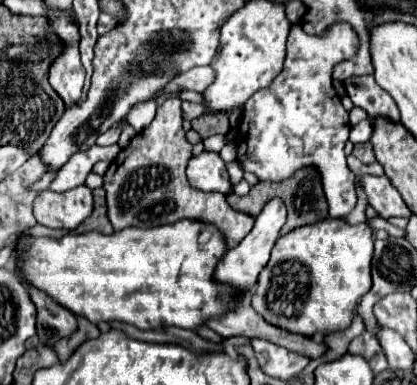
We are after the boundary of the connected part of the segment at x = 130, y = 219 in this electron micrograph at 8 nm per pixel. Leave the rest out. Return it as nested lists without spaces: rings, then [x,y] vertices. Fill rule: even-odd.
[[[177,96],[167,98],[159,108],[153,122],[139,132],[131,146],[121,150],[105,172],[103,188],[107,190],[107,216],[115,230],[129,226],[151,228],[161,224],[173,224],[189,218],[207,222],[219,228],[227,248],[235,248],[245,234],[253,228],[253,218],[235,212],[223,194],[209,194],[189,186],[185,176],[185,130],[181,126],[181,100]]]

